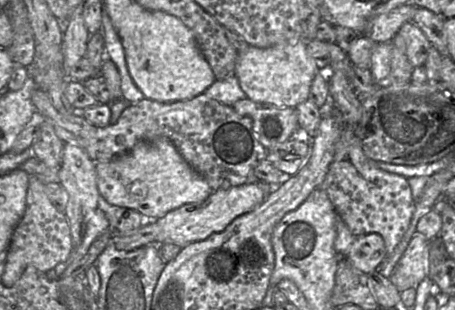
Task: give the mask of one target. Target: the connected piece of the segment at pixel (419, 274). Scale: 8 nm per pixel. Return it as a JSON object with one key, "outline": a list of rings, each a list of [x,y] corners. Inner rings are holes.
{"outline":[[[415,233],[396,264],[390,281],[400,293],[409,288],[416,288],[428,276],[428,241],[423,234]]]}

